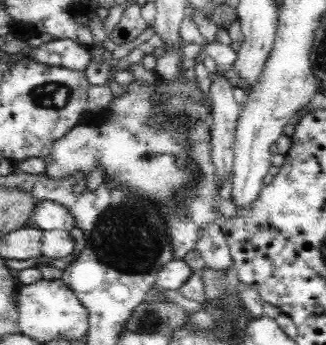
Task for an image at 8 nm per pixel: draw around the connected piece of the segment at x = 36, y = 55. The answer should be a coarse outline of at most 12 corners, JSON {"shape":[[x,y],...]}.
{"shape":[[53,40],[32,48],[27,57],[45,66],[84,72],[92,48]]}

